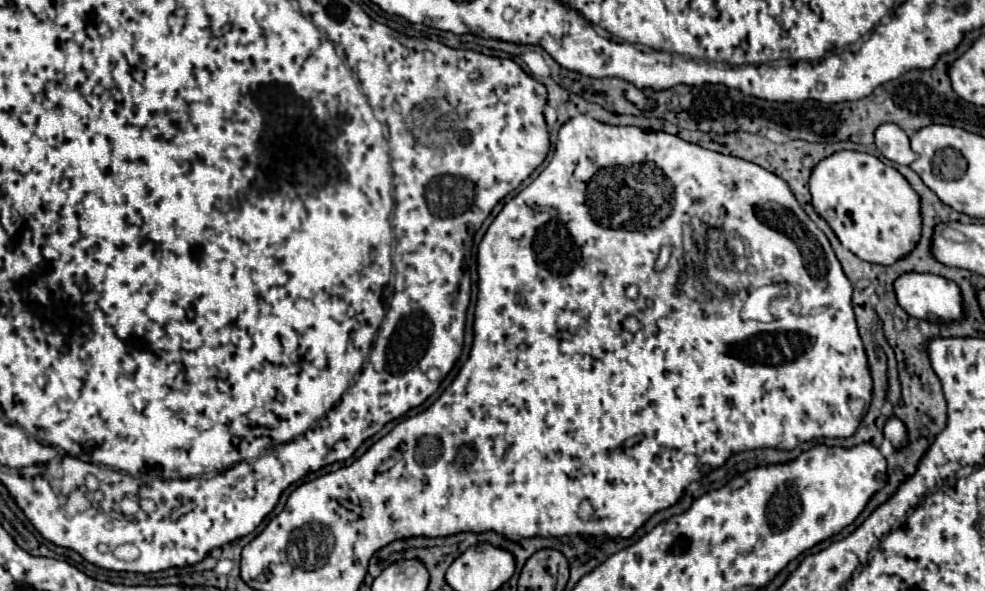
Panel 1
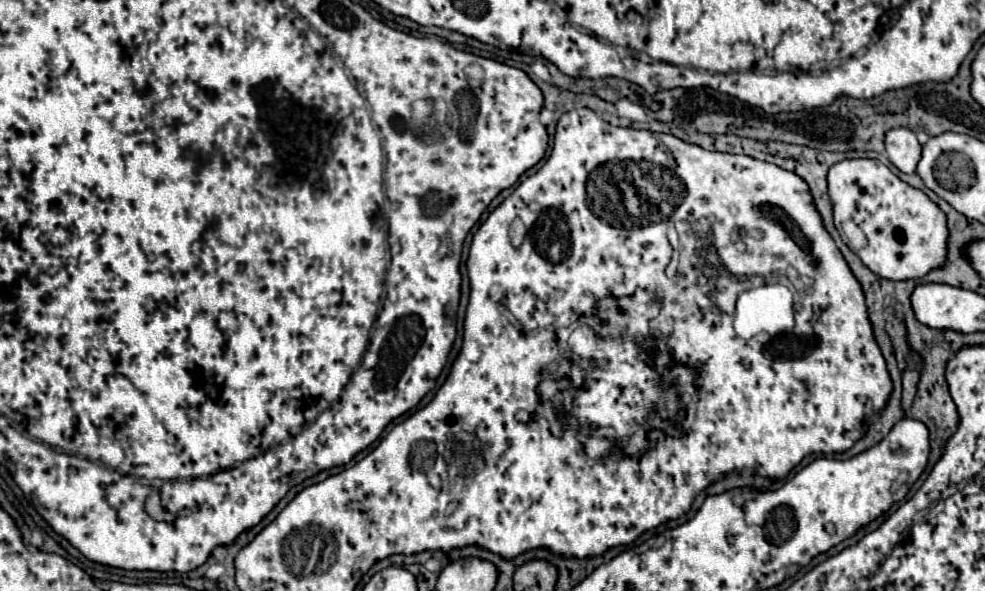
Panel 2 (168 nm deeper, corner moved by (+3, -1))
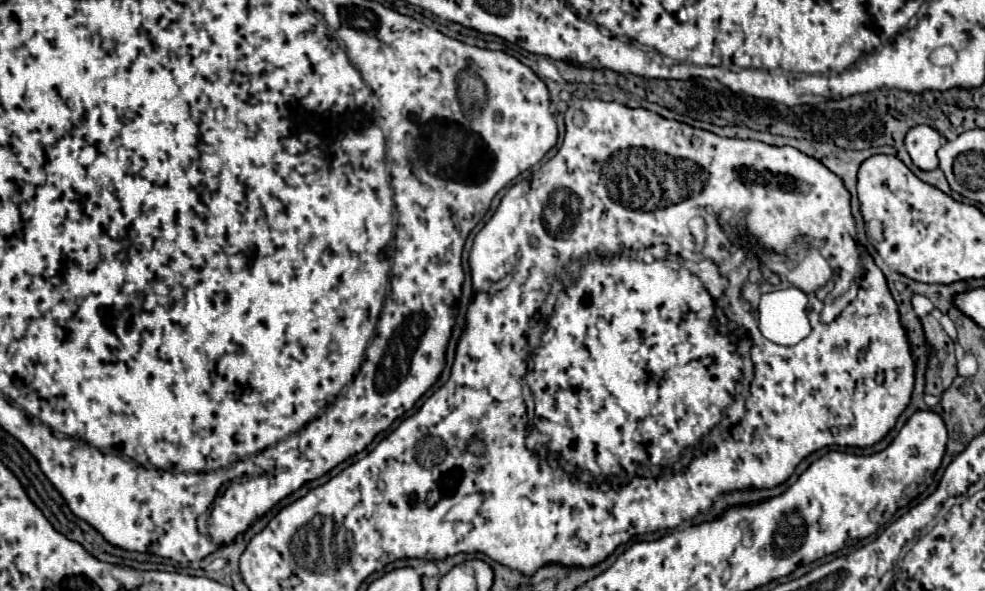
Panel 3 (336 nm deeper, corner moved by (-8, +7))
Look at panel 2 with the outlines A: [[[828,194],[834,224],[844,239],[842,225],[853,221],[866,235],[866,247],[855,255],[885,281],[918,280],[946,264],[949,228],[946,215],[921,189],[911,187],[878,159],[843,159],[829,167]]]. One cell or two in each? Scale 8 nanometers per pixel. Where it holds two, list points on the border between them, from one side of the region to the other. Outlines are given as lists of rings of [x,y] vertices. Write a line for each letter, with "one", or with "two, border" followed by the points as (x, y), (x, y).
A: one

